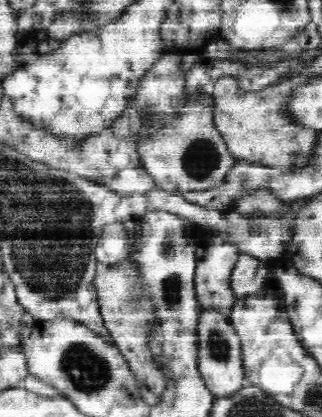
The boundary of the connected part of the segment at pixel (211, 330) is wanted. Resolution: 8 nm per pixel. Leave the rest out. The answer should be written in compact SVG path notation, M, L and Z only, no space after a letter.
M215 311L200 314L197 340L201 354L199 361L201 376L212 394L218 399L232 396L243 389L246 374L241 339L228 318L222 317Z

